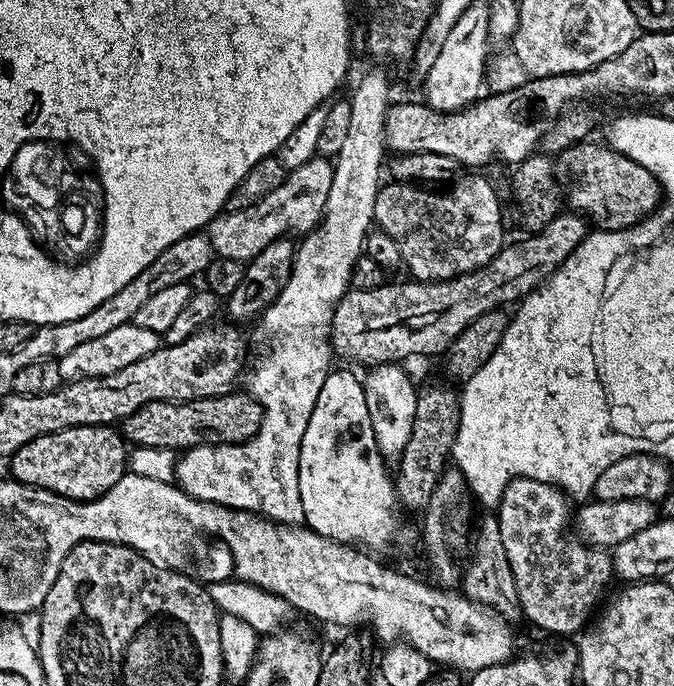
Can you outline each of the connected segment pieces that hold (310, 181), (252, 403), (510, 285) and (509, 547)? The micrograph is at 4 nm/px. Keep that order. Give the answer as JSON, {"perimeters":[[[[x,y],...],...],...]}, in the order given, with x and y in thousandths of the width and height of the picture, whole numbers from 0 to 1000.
{"perimeters":[[[[470,224],[460,236],[432,246],[423,255],[418,271],[407,277],[407,283],[395,283],[395,289],[389,289],[381,297],[372,297],[352,309],[334,308],[319,315],[306,332],[316,369],[325,376],[366,382],[389,370],[389,364],[395,364],[401,353],[423,348],[433,341],[427,338],[461,338],[481,319],[481,302],[490,289],[494,243],[491,232]]],[[[358,571],[298,583],[220,586],[181,614],[181,634],[191,649],[205,653],[277,656],[301,647],[361,647],[386,625],[392,595],[372,574]]],[[[837,306],[804,337],[779,343],[773,356],[755,354],[721,388],[671,408],[611,414],[573,411],[555,423],[522,420],[499,443],[490,500],[500,520],[516,517],[542,534],[601,528],[610,519],[663,515],[684,487],[715,458],[764,445],[828,394],[858,357],[868,354],[875,327],[849,306]]],[[[767,694],[751,708],[739,742],[745,796],[751,796],[751,813],[757,813],[776,899],[825,927],[859,923],[886,891],[884,879],[895,872],[902,850],[911,845],[907,809],[868,793],[846,774],[843,735],[844,724],[825,707]]]]}

